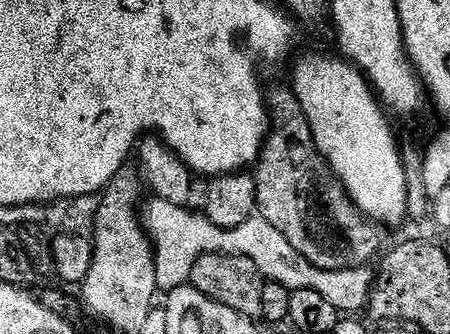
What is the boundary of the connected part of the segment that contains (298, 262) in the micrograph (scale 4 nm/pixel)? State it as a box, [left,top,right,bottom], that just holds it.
[139,197,375,315]

